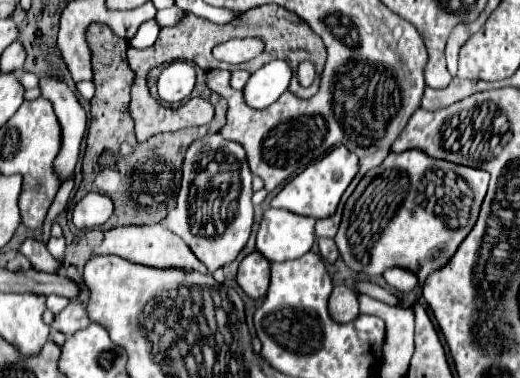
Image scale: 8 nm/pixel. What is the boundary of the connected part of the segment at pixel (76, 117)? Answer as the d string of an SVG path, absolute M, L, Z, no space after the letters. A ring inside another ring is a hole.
M45 75L41 79L39 87L41 87L41 97L51 101L53 111L63 129L63 145L55 159L55 171L65 181L75 169L81 139L87 129L87 115L85 115L85 109L81 107L81 103L77 101L75 93L67 87L67 83L61 77Z

